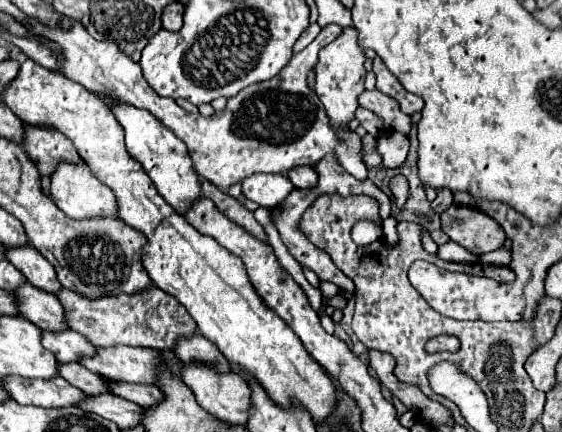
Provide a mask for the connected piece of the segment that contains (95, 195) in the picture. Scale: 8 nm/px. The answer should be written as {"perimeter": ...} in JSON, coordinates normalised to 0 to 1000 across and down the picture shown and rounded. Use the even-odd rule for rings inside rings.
{"perimeter":[[[109,377],[91,405],[91,456],[101,479],[126,507],[165,507],[165,502],[208,502],[212,475],[201,442],[162,405],[155,382],[116,382]]]}

